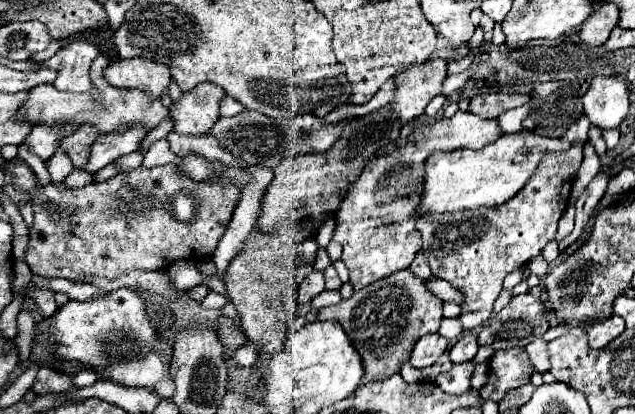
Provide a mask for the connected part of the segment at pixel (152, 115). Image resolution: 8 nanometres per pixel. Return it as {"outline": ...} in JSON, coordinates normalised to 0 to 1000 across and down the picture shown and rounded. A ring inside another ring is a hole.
{"outline":[[[156,130],[143,157],[143,198],[156,217],[156,242],[143,242],[140,232],[131,232],[131,227],[93,222],[80,203],[65,203],[46,217],[49,251],[36,261],[39,280],[68,280],[61,300],[93,300],[93,290],[112,290],[112,300],[124,300],[124,304],[143,300],[156,314],[156,324],[175,324],[187,300],[219,300],[222,295],[235,314],[250,304],[250,295],[266,280],[266,266],[250,242],[235,242],[228,222],[191,217],[191,213],[175,208],[162,184],[162,169],[169,164],[169,155],[172,155],[172,140]]]}

